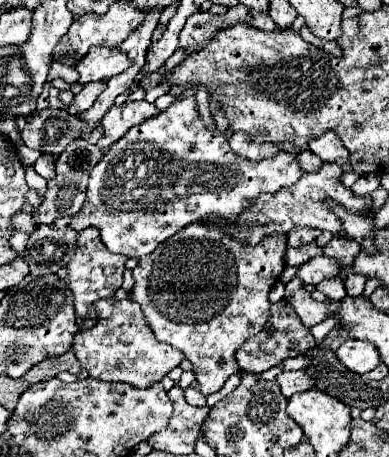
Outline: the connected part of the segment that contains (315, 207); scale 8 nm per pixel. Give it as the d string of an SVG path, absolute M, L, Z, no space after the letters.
M323 164L319 172L313 172L313 174L305 172L295 186L283 188L283 192L277 192L275 196L263 196L263 200L259 200L259 204L255 204L251 212L243 212L243 216L233 218L233 222L237 222L241 228L237 238L245 240L247 244L259 244L263 236L273 236L273 234L287 236L289 232L303 228L303 226L327 230L335 238L345 238L347 232L343 230L341 220L333 214L331 206L325 200L331 198L335 204L345 206L351 214L369 214L369 216L373 214L373 202L369 196L355 196L349 188L345 188L341 184L341 174L343 174L341 166Z

